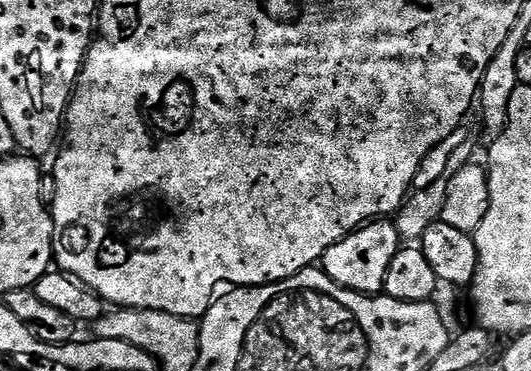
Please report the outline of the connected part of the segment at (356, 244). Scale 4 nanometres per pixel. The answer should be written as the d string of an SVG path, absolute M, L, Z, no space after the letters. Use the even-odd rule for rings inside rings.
M380 218L356 228L344 240L329 246L323 255L321 267L326 276L333 278L333 282L354 292L374 296L383 292L385 274L389 274L389 262L393 262L400 247L399 231L395 229L394 223L390 219Z

